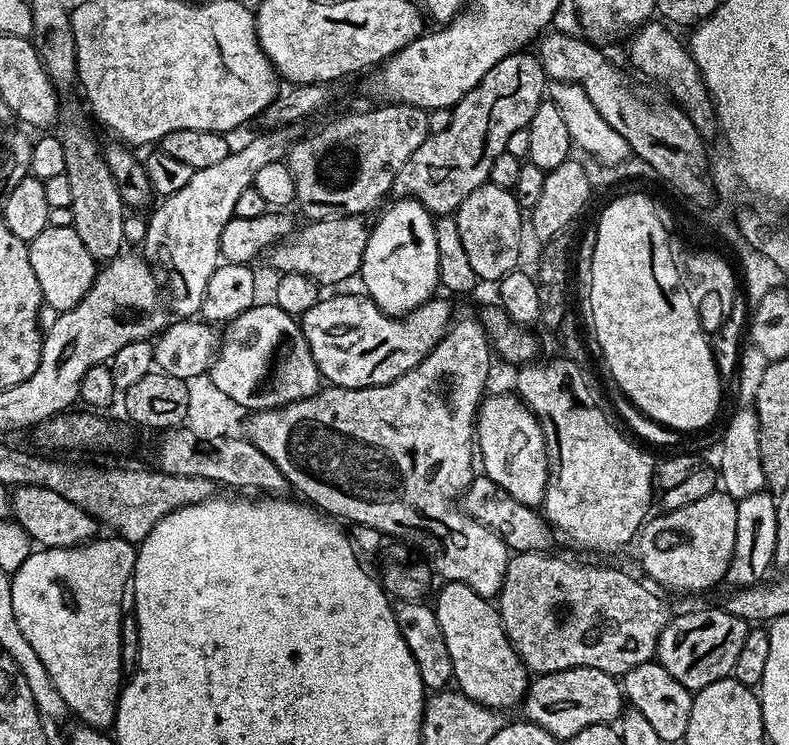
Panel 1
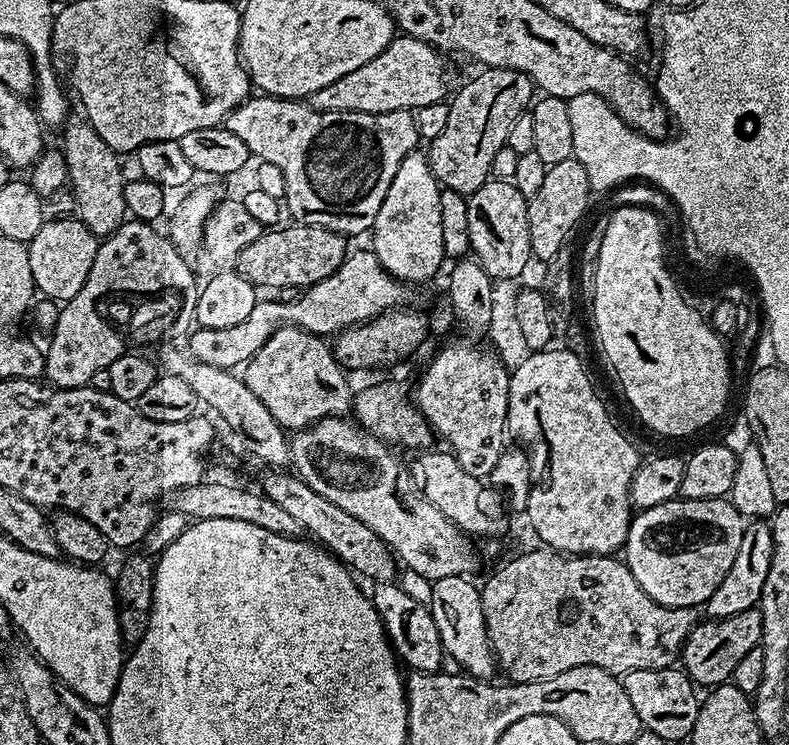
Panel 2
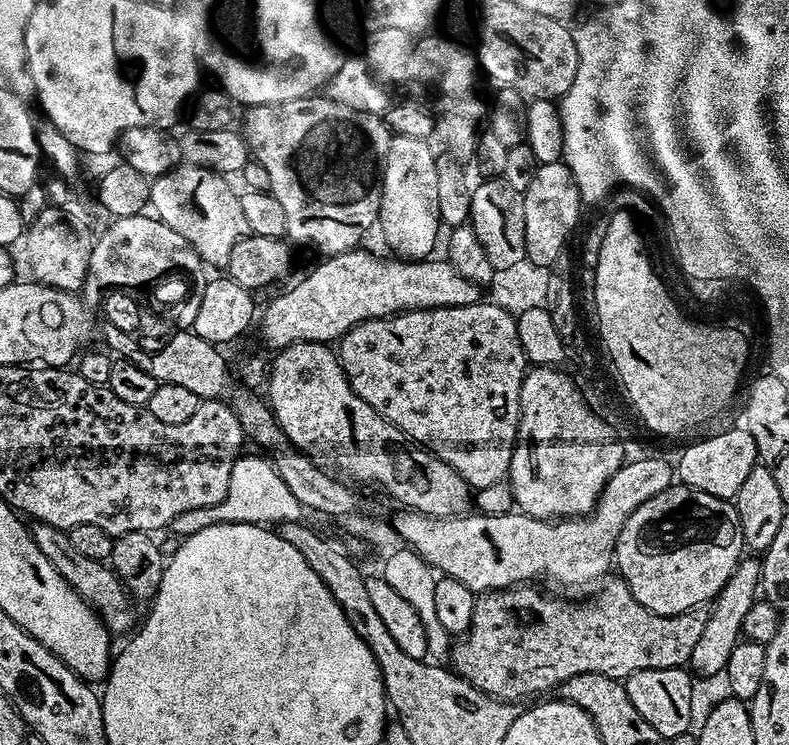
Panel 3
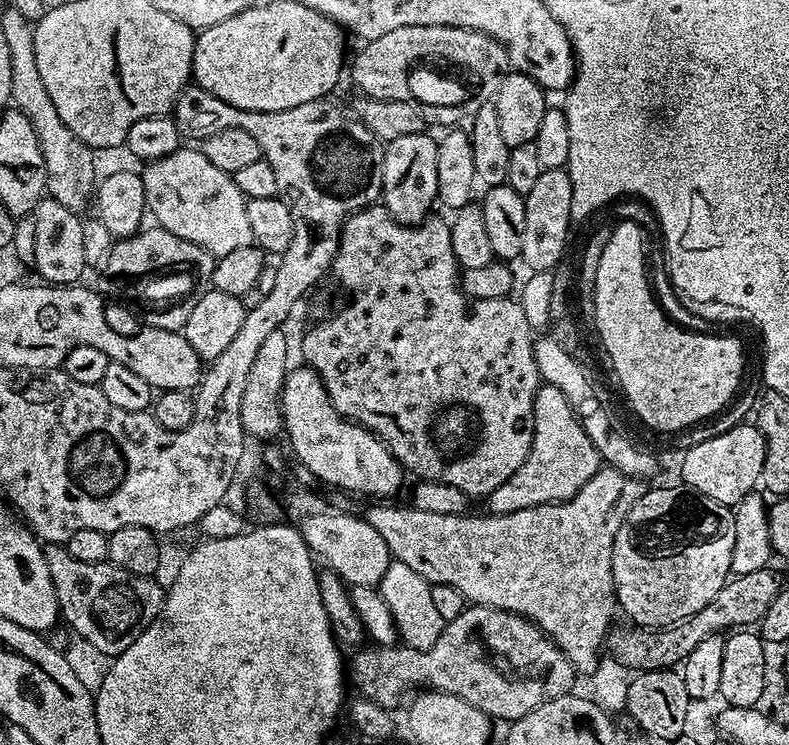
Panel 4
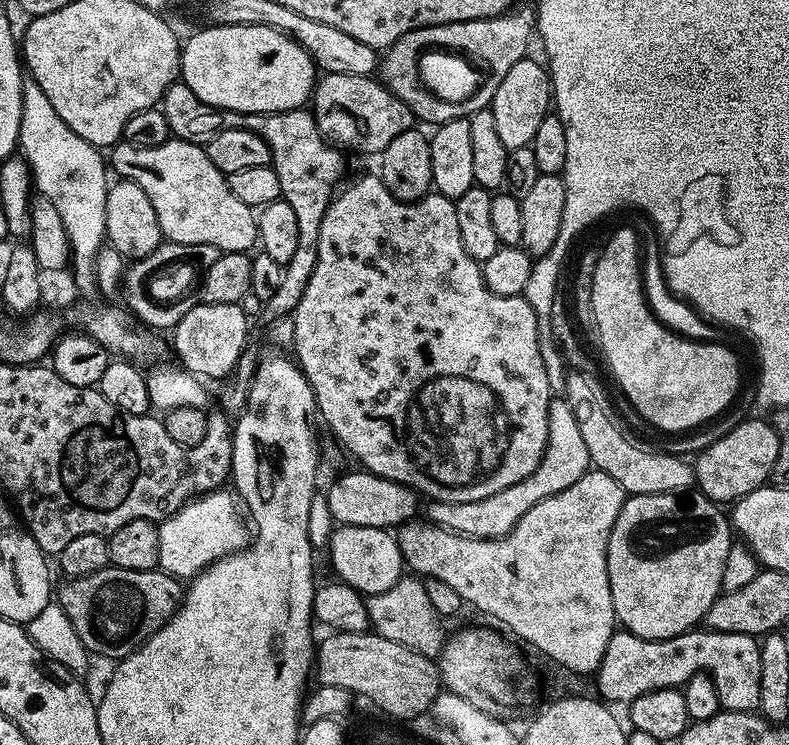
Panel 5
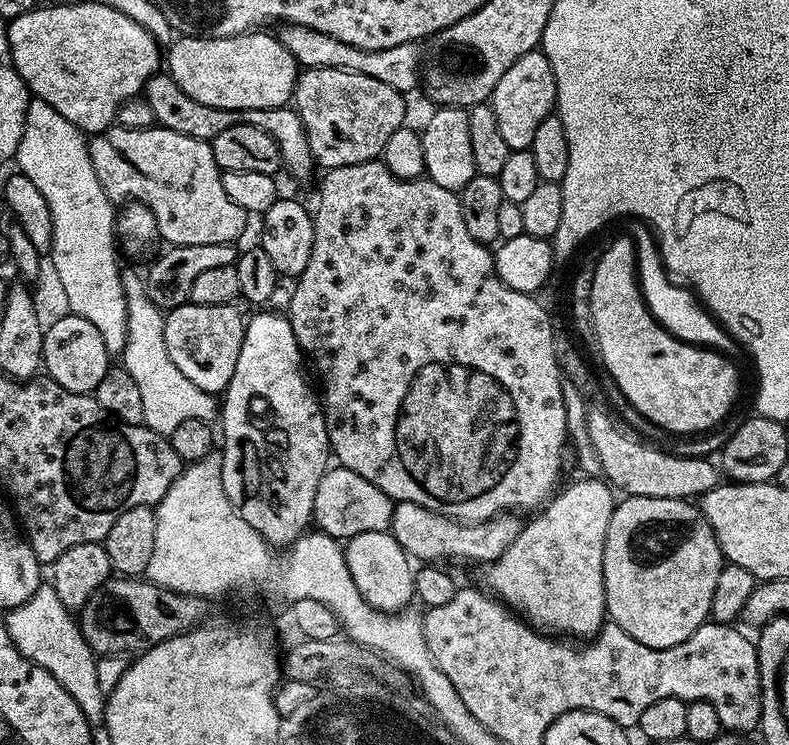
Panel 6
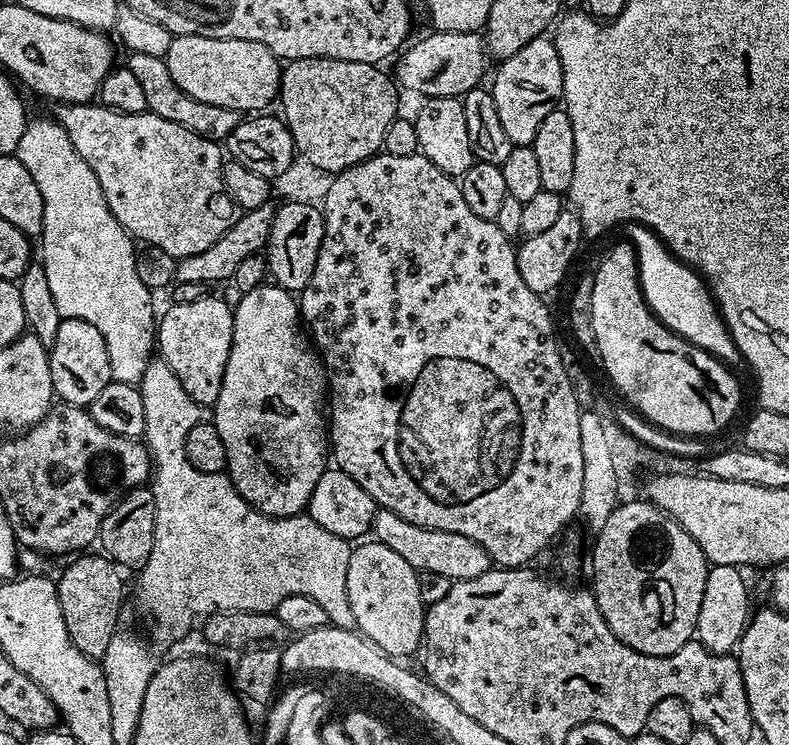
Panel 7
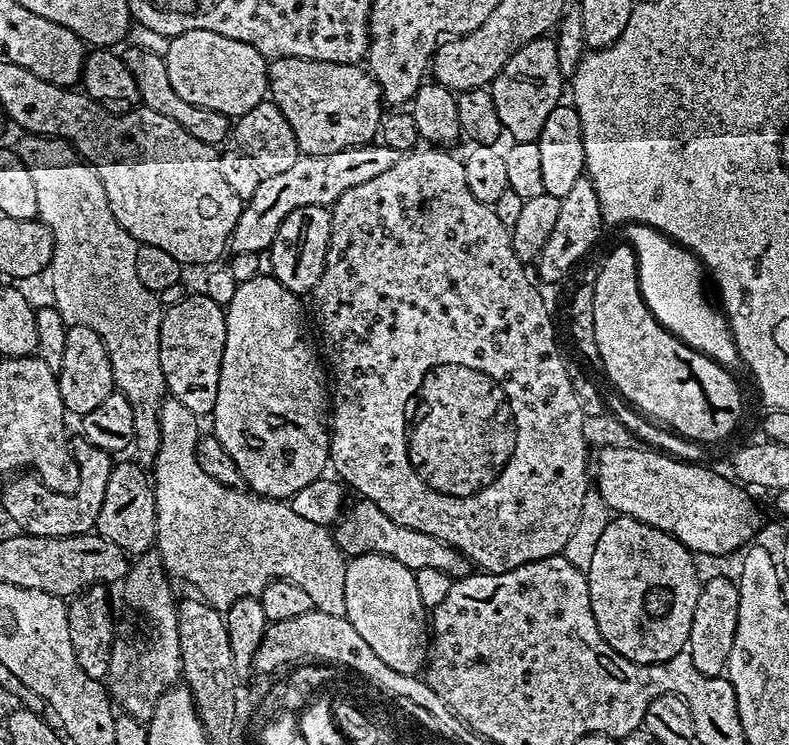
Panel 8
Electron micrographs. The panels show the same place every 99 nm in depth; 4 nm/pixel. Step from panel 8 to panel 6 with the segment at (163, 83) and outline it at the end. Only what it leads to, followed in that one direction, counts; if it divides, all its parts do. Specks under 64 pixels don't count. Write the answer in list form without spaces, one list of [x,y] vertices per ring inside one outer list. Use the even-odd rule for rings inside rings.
[[[167,74],[149,75],[148,81],[144,84],[142,99],[150,102],[150,110],[154,110],[154,118],[159,127],[210,142],[218,138],[222,130],[230,130],[230,126],[239,124],[258,126],[258,130],[266,130],[266,134],[270,134],[270,138],[274,138],[274,142],[280,147],[280,159],[285,169],[289,168],[296,176],[304,176],[314,168],[312,153],[308,150],[308,139],[295,107],[215,108],[206,106],[206,102],[198,102],[198,98],[190,98],[190,94],[186,94],[186,90],[182,90],[182,86],[178,86],[178,82],[174,82],[174,78]]]

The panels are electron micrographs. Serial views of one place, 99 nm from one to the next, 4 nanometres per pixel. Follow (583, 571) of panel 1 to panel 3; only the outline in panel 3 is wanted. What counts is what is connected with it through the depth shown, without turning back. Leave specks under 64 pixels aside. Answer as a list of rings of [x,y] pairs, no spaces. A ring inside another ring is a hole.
[[[619,578],[605,579],[591,595],[579,602],[539,590],[544,591],[536,586],[517,586],[479,593],[474,602],[474,614],[468,631],[457,639],[460,640],[457,644],[455,641],[451,645],[451,671],[496,700],[531,701],[548,694],[543,692],[548,692],[551,688],[552,691],[559,689],[562,682],[587,672],[623,682],[638,670],[684,668],[698,638],[702,638],[702,630],[706,630],[708,621],[709,609],[704,606],[673,616],[654,614],[646,610],[646,606],[642,606],[642,602],[634,598],[634,594],[630,594],[626,582]]]

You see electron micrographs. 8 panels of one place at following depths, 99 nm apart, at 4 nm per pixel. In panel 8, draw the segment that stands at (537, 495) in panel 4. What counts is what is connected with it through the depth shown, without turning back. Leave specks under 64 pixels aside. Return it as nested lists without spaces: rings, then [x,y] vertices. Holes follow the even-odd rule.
[[[368,502],[363,506],[365,508],[355,513],[350,524],[352,540],[357,544],[357,549],[392,556],[413,570],[438,570],[454,582],[476,575],[478,562],[455,541],[449,541],[444,536],[435,536],[426,530],[402,526],[402,522],[390,518],[390,514],[386,514],[386,510],[382,510],[377,504]]]

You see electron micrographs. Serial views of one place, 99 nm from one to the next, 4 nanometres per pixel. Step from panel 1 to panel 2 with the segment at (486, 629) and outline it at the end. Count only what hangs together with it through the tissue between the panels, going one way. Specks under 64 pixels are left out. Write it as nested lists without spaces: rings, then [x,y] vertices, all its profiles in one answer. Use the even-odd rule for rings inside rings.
[[[451,576],[432,581],[432,617],[438,626],[438,638],[442,638],[447,659],[457,664],[469,676],[491,681],[497,675],[498,665],[492,643],[488,640],[486,618],[482,614],[480,588],[471,584],[468,576]]]

